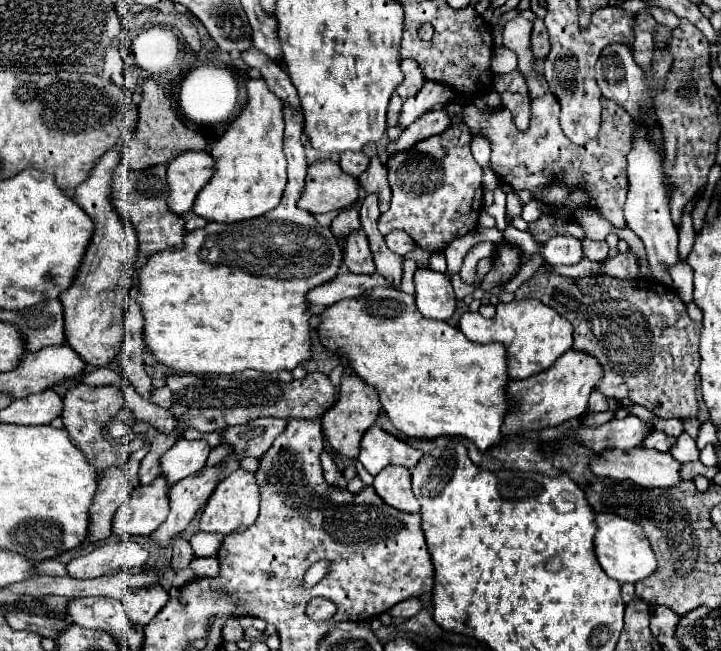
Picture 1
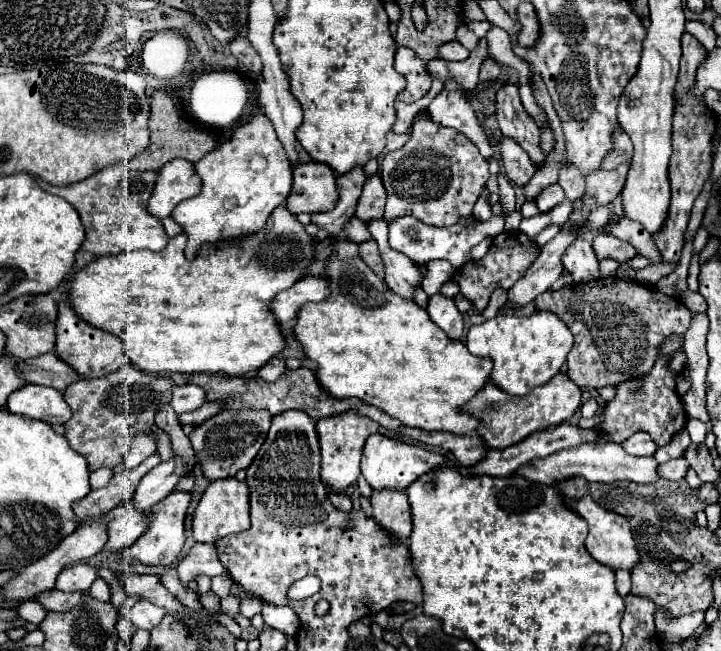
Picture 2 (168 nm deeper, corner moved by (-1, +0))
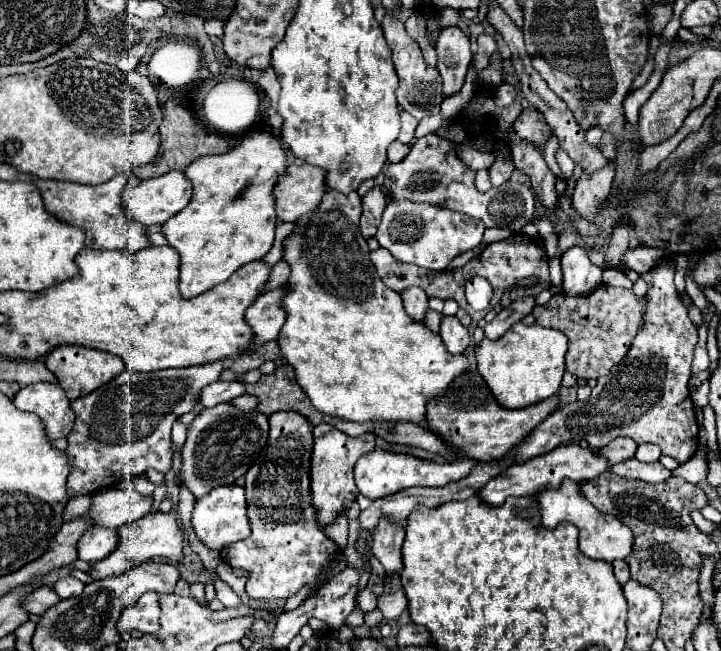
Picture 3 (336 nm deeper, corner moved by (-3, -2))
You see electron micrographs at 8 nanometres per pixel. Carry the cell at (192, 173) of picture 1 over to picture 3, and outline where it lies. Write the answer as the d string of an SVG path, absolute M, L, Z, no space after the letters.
M170 170L158 178L142 180L124 194L128 216L144 226L164 224L178 214L192 198L190 180L182 170Z

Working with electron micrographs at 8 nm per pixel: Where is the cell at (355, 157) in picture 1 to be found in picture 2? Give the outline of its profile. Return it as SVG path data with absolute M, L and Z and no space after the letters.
M354 168L352 172L348 172L348 176L338 176L336 184L340 198L336 200L336 206L326 214L312 214L312 222L320 230L326 230L332 240L332 256L326 260L324 266L324 278L330 284L330 294L318 304L308 302L298 310L294 336L302 344L306 358L316 362L316 380L328 396L338 400L358 398L400 420L404 426L420 428L426 432L446 430L462 436L472 434L478 428L478 420L462 414L460 408L486 384L492 372L492 360L472 356L462 342L448 340L448 336L444 336L444 332L440 332L440 328L432 324L424 308L420 308L414 300L404 300L396 296L386 286L386 282L382 282L364 264L358 252L358 244L344 234L344 226L356 212L364 180L366 176L362 168Z

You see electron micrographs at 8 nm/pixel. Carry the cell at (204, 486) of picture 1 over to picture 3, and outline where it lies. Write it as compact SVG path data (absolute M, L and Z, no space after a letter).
M154 512L146 514L144 518L130 522L120 528L122 540L118 548L104 560L96 562L92 568L92 578L102 580L108 576L118 576L122 572L132 570L134 566L146 564L146 562L168 562L168 564L180 564L184 558L184 536L182 528L178 524L178 518L172 512Z

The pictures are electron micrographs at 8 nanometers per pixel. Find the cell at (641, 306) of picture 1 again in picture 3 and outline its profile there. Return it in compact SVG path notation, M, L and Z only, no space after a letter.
M602 284L598 290L588 294L586 298L570 296L566 292L558 292L544 306L534 306L532 314L536 324L546 328L558 328L568 336L568 354L566 354L566 370L576 378L600 378L606 376L622 358L626 358L632 340L638 330L642 330L646 312L646 298L636 296L632 290L612 288Z

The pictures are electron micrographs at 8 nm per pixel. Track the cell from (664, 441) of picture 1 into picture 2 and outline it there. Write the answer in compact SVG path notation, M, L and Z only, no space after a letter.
M644 432L632 434L628 440L622 442L622 448L632 456L652 456L658 450L658 446L652 442L652 438Z

